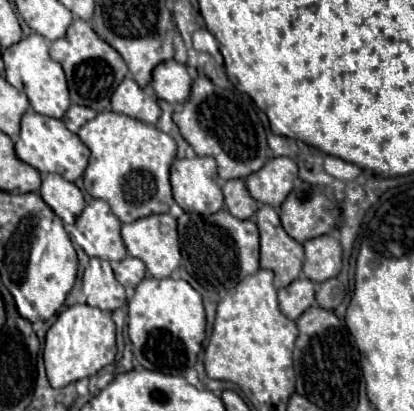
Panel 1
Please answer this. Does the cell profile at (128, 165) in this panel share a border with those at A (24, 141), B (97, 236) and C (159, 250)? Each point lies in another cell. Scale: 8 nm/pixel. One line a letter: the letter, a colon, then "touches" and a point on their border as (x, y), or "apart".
A: touches (89, 153)
B: touches (111, 210)
C: touches (146, 216)

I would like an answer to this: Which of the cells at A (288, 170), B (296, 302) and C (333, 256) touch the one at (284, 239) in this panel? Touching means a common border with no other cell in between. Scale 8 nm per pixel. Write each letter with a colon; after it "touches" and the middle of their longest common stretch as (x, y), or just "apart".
A: touches (270, 205)
B: touches (289, 283)
C: touches (302, 260)

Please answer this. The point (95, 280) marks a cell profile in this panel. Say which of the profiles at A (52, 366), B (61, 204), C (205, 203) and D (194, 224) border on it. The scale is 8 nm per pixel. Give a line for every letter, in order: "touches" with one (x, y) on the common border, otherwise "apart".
A: touches (96, 306)
B: apart
C: apart
D: apart

